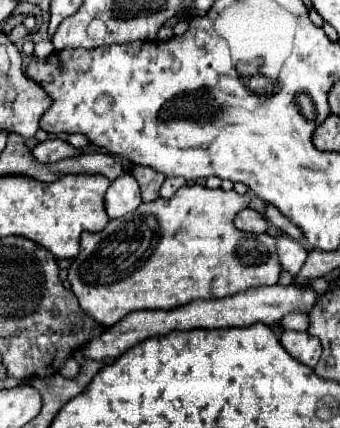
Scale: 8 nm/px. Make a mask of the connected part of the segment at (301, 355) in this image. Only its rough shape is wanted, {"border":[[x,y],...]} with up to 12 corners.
{"border":[[283,331],[281,345],[307,367],[321,357],[317,337],[299,331]]}

